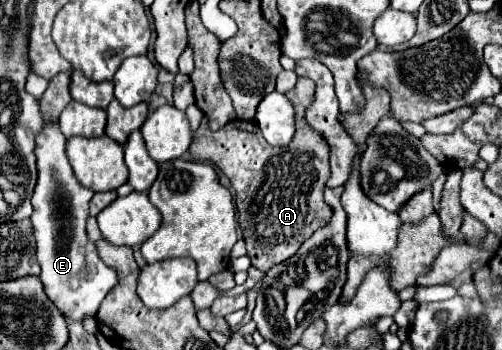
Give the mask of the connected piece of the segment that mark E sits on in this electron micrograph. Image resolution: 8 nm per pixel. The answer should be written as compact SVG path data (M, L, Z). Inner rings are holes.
M41 114L43 128L37 134L35 156L39 180L33 204L33 230L37 240L37 262L41 266L41 282L49 300L61 310L63 316L73 320L83 320L87 316L95 318L101 300L117 284L117 274L111 270L97 254L93 242L89 242L85 232L85 222L89 218L89 200L93 190L79 184L73 174L73 168L65 156L65 136L59 130L59 122L53 122L49 116Z

